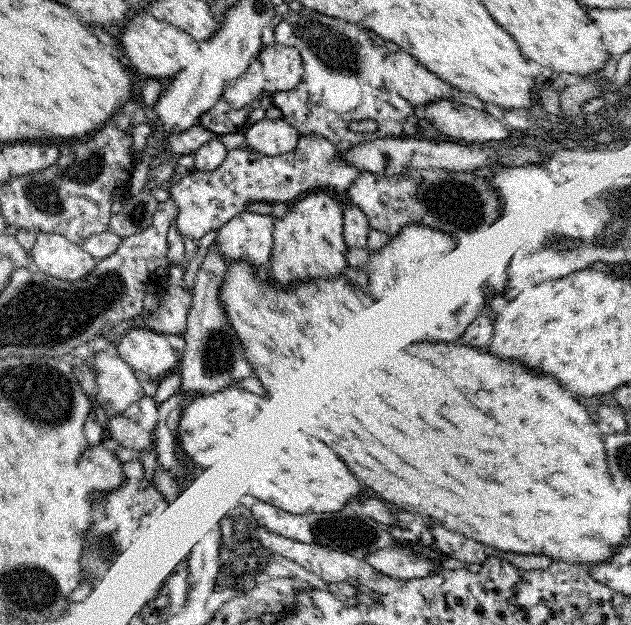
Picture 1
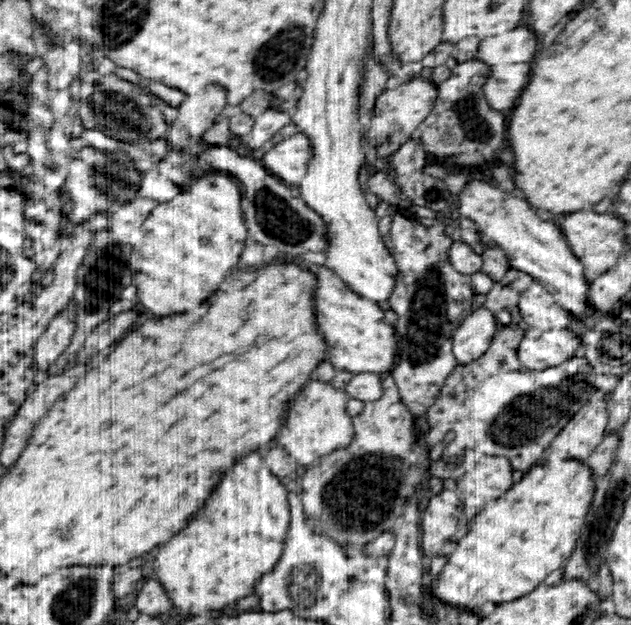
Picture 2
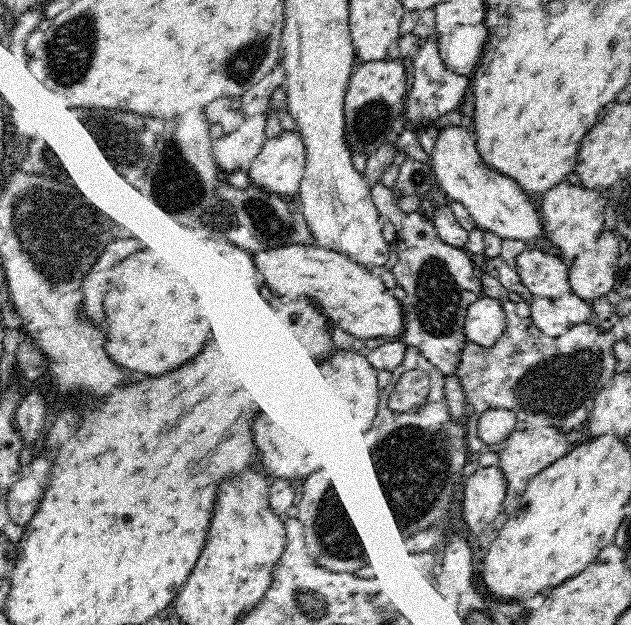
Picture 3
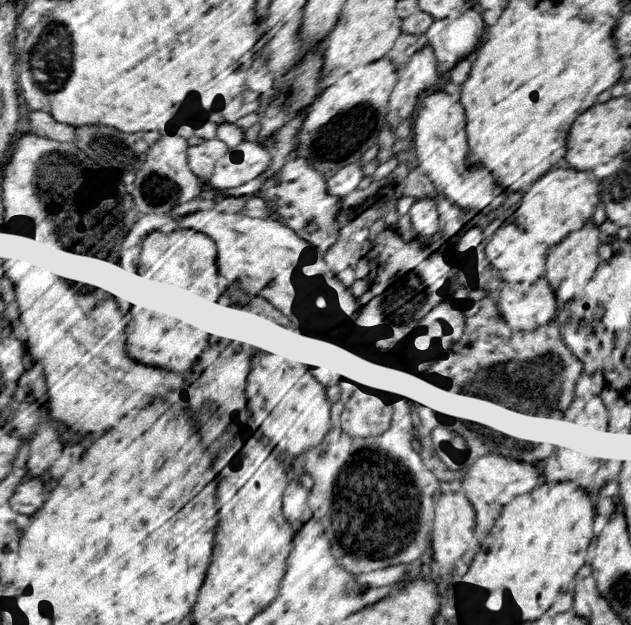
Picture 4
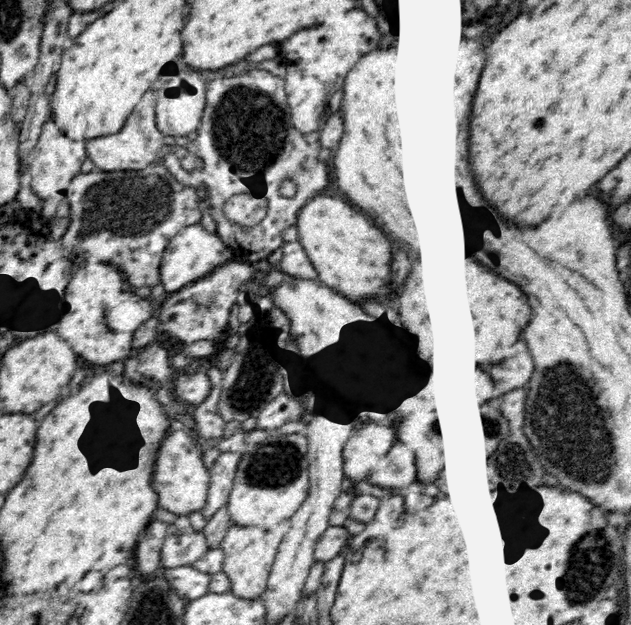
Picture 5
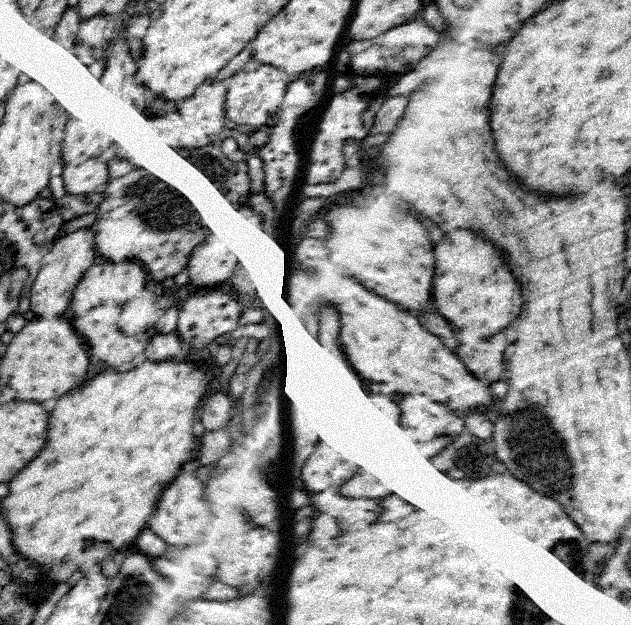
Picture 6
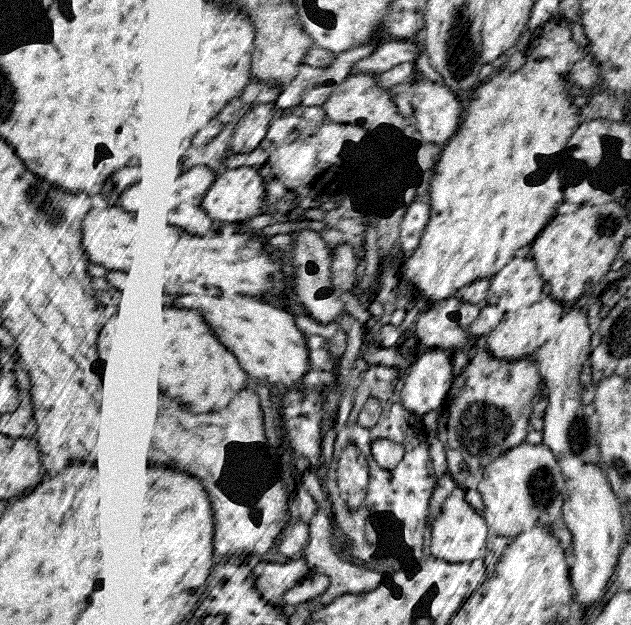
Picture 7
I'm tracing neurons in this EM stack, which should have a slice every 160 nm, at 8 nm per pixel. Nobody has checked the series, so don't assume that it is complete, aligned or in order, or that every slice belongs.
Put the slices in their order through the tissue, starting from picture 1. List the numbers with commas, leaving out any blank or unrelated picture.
1, 2, 3, 4, 5, 6, 7

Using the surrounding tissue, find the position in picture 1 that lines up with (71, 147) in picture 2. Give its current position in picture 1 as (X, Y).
(230, 594)

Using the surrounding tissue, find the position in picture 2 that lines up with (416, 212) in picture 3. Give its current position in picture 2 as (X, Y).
(416, 236)

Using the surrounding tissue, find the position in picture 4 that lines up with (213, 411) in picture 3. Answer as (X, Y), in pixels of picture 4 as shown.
(228, 388)

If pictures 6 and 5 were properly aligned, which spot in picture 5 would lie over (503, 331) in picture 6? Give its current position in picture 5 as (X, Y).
(523, 328)

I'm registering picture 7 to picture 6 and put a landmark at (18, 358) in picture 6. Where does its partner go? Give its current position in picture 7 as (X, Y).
(609, 237)

